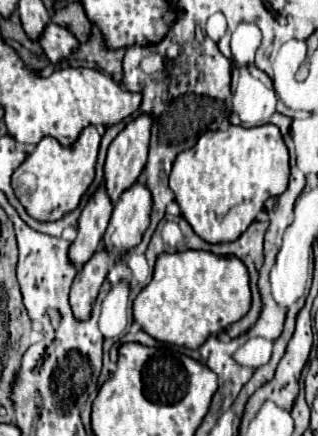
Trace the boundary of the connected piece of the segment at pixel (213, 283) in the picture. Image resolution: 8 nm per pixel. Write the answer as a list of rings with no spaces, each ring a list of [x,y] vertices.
[[[205,250],[159,254],[153,280],[137,294],[133,316],[159,342],[199,348],[211,334],[241,320],[251,306],[249,274],[237,256],[215,256]]]

